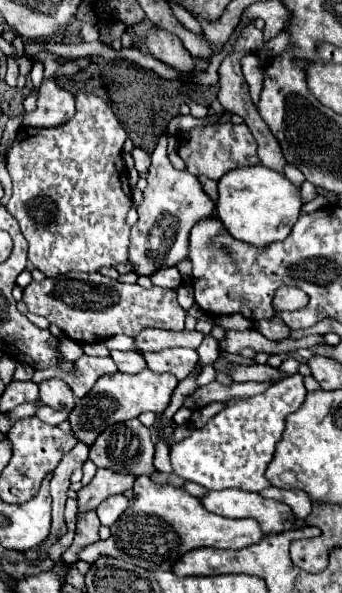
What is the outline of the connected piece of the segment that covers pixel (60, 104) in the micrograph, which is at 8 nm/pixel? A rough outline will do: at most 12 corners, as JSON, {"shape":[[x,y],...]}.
{"shape":[[54,80],[40,86],[38,108],[22,126],[52,128],[74,116],[74,96]]}

